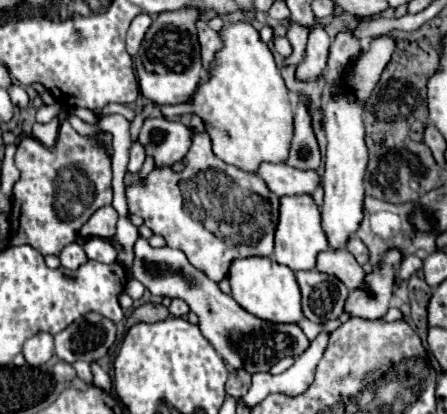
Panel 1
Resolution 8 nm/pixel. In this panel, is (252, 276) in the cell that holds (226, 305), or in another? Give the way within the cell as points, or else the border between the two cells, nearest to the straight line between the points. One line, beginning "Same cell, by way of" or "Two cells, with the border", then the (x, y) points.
Two cells, with the border (231, 294), (232, 298), (246, 312), (250, 312), (250, 314), (257, 316), (260, 320), (275, 322), (276, 324), (298, 324)

